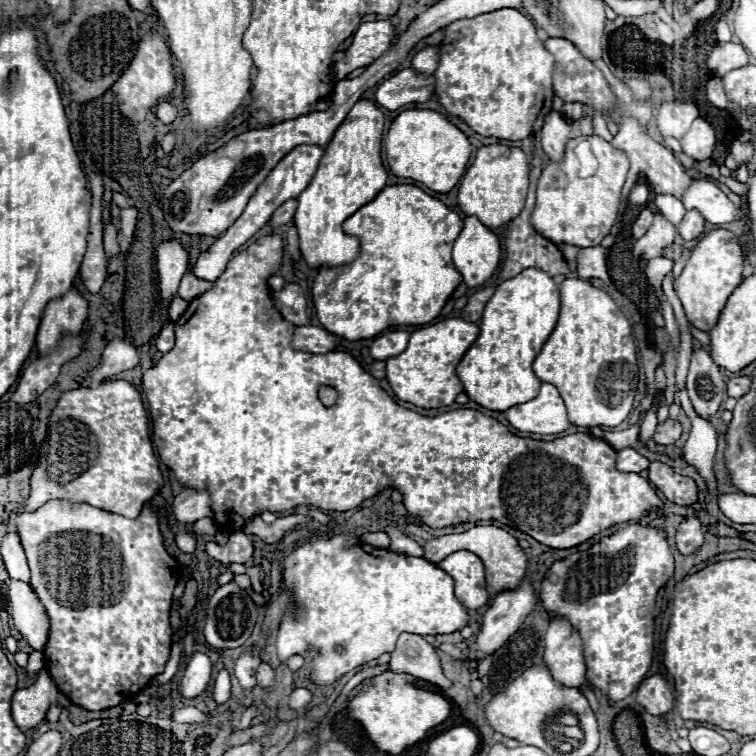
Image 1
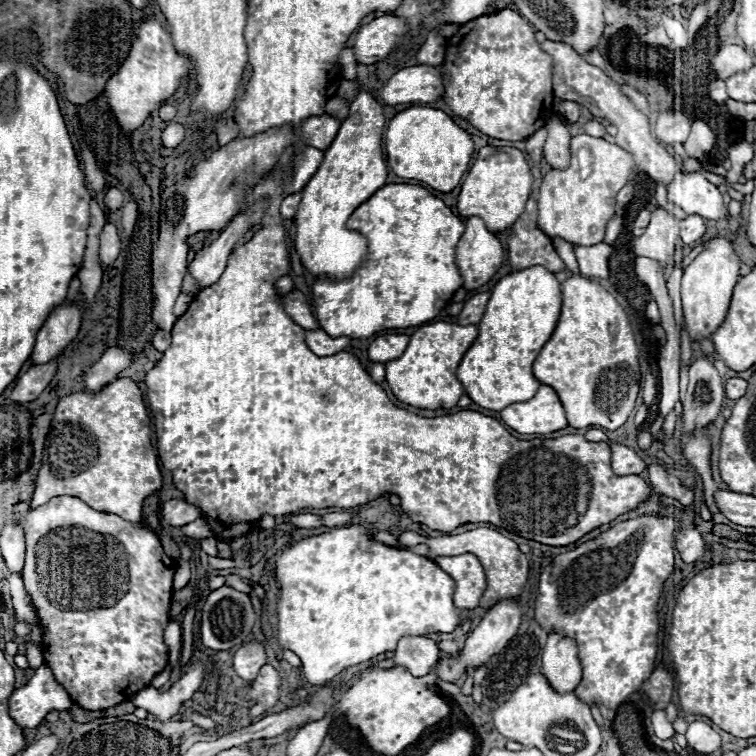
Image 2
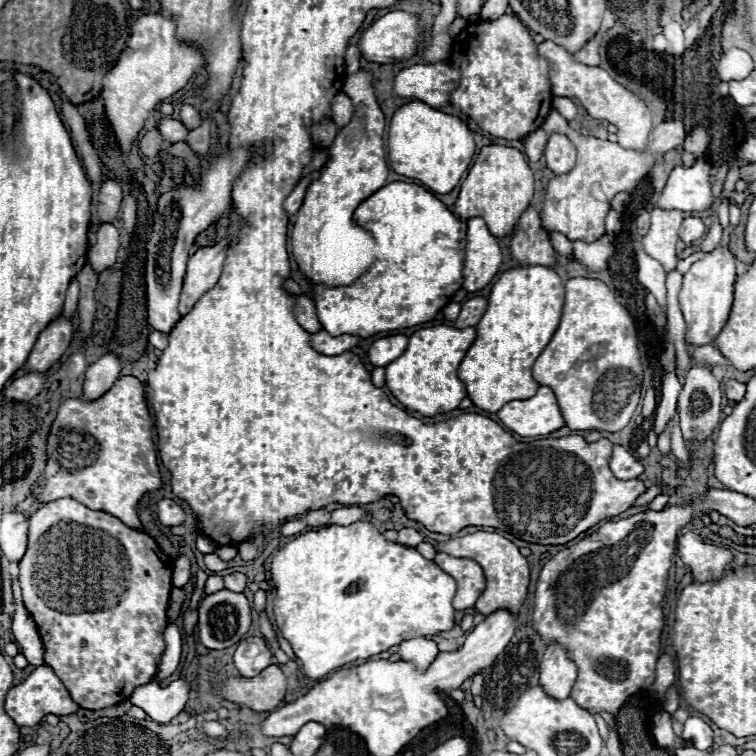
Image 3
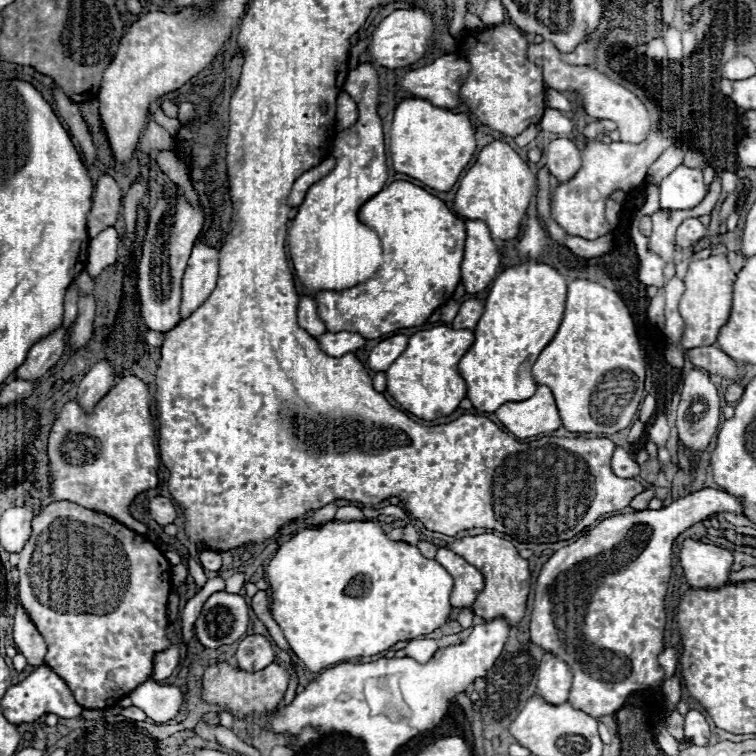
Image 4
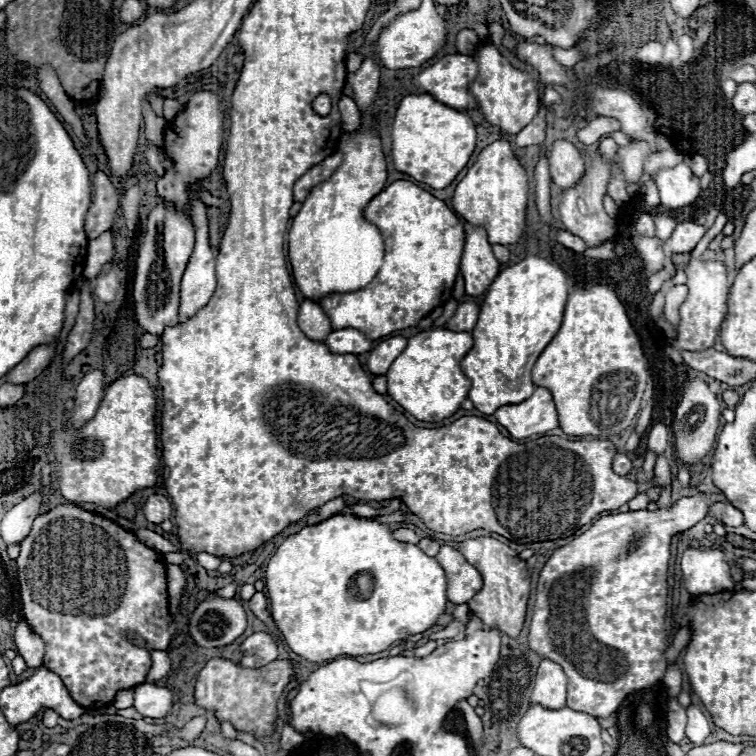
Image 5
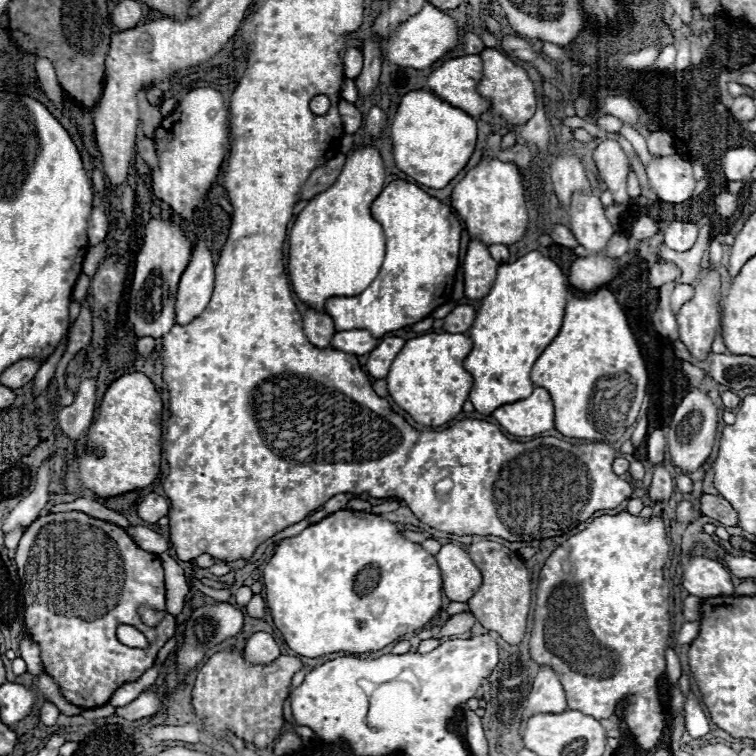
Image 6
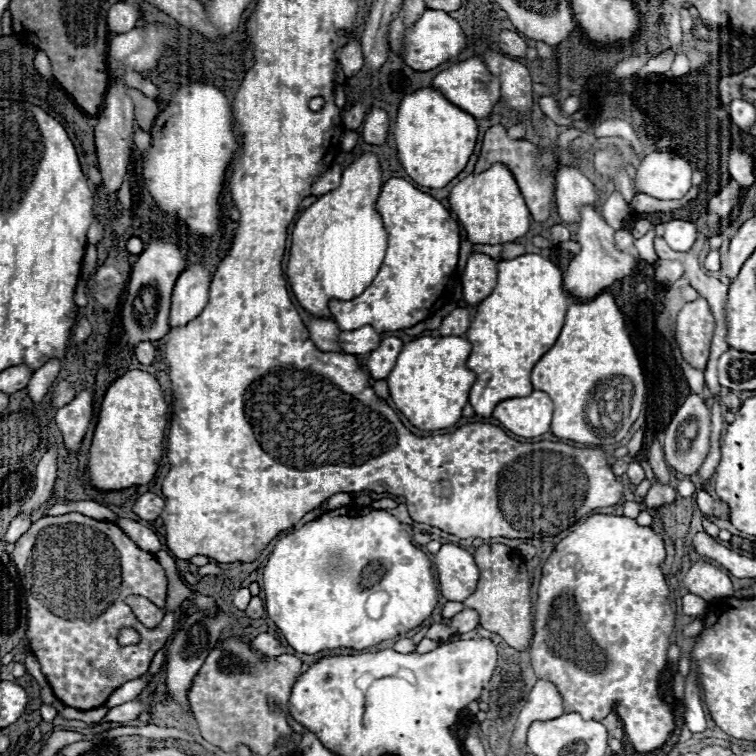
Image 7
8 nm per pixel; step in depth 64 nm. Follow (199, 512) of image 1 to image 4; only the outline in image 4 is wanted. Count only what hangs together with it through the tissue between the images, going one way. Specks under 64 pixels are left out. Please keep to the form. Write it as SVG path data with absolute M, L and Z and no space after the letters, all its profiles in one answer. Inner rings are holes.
M164 496L152 498L152 502L150 502L150 514L152 514L152 518L154 518L160 526L174 524L174 522L178 520L178 510L176 510L176 506L172 504L170 498L164 498Z

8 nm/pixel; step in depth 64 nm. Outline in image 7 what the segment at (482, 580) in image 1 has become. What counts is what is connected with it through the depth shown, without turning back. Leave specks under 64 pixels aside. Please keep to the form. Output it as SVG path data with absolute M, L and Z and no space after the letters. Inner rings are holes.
M444 544L434 556L434 564L438 568L440 590L446 600L464 602L464 598L476 590L480 572L468 550L456 544Z

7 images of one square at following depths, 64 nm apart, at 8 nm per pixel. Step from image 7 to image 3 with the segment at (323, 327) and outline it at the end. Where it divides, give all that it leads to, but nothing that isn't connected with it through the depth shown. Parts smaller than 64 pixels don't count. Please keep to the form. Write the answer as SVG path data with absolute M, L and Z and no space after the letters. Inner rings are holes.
M296 296L294 314L296 314L298 324L300 324L304 330L308 330L308 332L312 332L312 334L322 330L320 322L318 322L318 316L316 316L314 302L312 302L308 296Z

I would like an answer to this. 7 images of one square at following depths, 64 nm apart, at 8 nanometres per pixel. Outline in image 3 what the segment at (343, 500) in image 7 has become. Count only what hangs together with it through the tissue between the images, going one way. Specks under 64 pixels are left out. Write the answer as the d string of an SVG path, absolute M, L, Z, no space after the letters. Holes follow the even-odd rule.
M312 510L312 512L304 514L300 520L306 522L306 526L326 526L328 520L330 520L330 512L326 512L326 510Z

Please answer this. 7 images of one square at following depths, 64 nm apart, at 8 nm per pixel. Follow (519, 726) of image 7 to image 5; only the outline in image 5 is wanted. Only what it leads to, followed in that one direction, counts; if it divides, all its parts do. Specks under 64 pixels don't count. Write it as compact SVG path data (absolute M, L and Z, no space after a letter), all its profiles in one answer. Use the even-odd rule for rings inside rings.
M544 658L538 668L536 686L532 690L532 702L542 704L544 708L558 710L560 706L566 706L566 686L568 678L562 666Z

